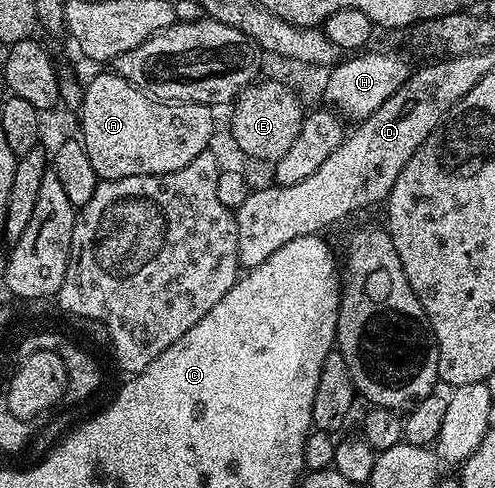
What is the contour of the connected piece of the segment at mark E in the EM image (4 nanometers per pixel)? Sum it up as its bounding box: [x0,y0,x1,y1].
[230,80,304,164]

